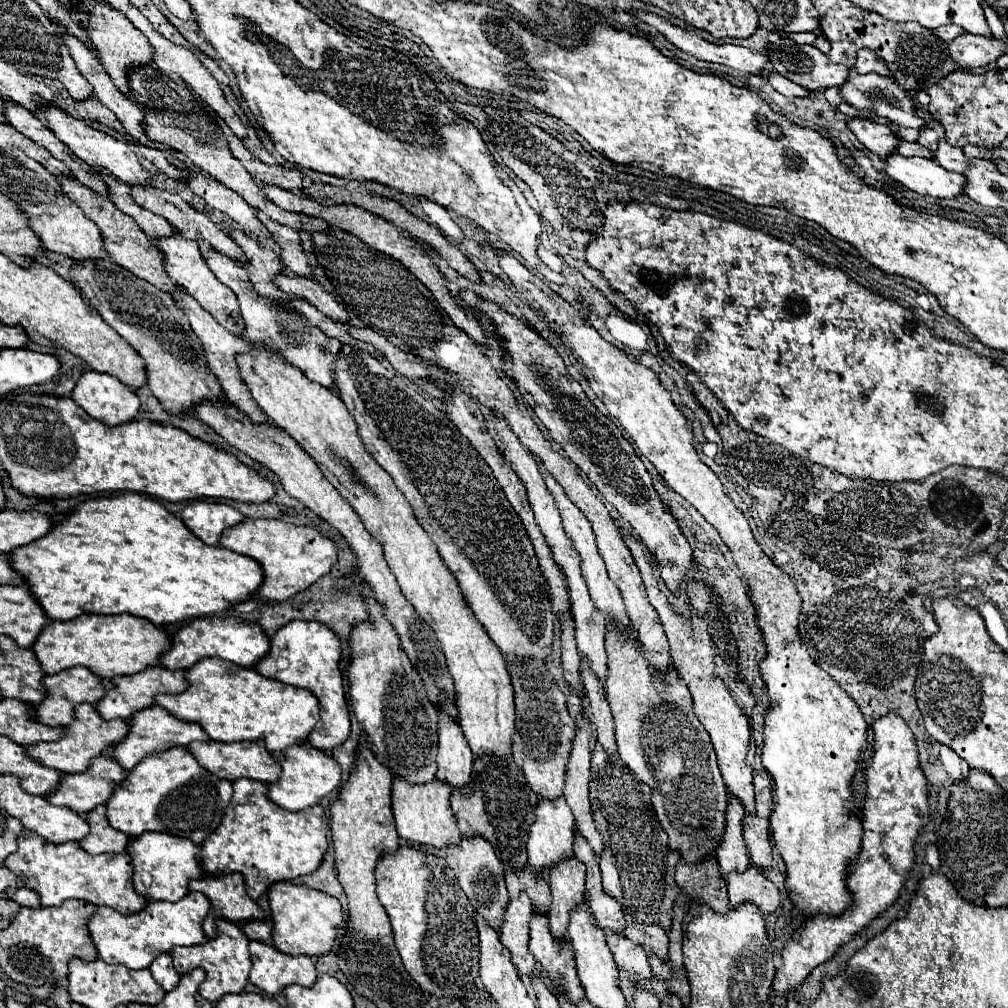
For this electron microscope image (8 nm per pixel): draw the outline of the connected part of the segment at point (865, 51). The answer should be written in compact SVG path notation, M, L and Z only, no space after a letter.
M862 47L858 49L858 55L856 55L856 71L860 75L864 73L878 73L878 75L888 75L888 67L884 63L884 59L880 59L872 49L868 47Z

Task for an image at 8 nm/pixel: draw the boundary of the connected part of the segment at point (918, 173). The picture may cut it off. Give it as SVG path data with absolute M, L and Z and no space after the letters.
M890 155L886 157L886 173L920 195L954 199L964 193L966 177L954 171L946 171L936 161L924 157L902 157Z

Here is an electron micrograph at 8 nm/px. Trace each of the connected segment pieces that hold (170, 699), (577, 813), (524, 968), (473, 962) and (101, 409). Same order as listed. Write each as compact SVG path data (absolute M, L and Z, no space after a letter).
M208 657L208 659L194 663L186 671L186 681L188 681L188 689L184 693L156 695L154 703L160 705L162 709L166 709L176 719L198 723L212 741L230 743L230 741L258 741L258 739L262 739L268 751L284 751L284 747L306 741L308 733L318 723L320 703L318 703L318 699L314 699L314 695L310 691L294 689L292 685L284 685L276 679L262 677L254 669L244 669L240 665L234 665L234 663L216 659L216 657Z
M580 713L580 717L576 719L576 735L572 739L572 749L570 749L570 757L568 757L568 765L566 765L566 785L564 785L564 799L568 801L572 813L574 813L574 821L578 831L586 837L586 841L592 845L594 853L600 857L600 851L604 849L602 843L602 835L598 833L594 819L592 819L592 809L590 809L590 799L588 799L588 783L590 783L590 737L592 737L592 725L590 719L584 717L584 713Z
M526 893L510 899L504 911L502 927L500 927L500 941L512 953L512 963L516 965L518 973L532 975L534 973L534 957L528 951L528 923L532 917L532 901Z
M400 845L394 853L386 853L380 857L374 875L376 893L390 917L392 931L396 933L394 939L398 941L398 953L406 971L424 991L436 997L460 997L466 985L472 985L478 979L478 929L474 923L474 907L470 905L464 891L460 891L456 875L452 867L448 867L444 855L440 857L432 851L420 851L416 847L410 849L410 845Z
M88 371L78 379L72 399L108 427L132 421L140 409L140 399L130 387L108 373L96 371Z

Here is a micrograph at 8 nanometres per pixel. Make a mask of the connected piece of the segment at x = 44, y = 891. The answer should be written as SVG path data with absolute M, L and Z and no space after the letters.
M24 829L18 835L18 851L4 859L4 867L20 877L24 887L40 895L42 907L60 905L66 899L82 899L92 905L112 907L122 915L132 915L146 905L146 899L136 895L132 887L132 857L128 853L88 855L74 841L54 845Z

